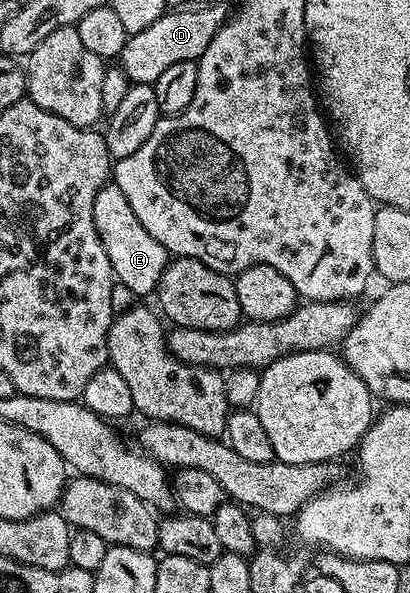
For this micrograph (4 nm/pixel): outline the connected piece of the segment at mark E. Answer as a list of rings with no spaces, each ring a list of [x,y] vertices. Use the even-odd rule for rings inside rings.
[[[106,184],[95,196],[95,232],[99,232],[103,252],[107,252],[107,260],[111,260],[113,277],[121,282],[133,294],[152,295],[161,282],[165,267],[171,261],[169,251],[139,224],[139,216],[131,212],[131,204],[127,204],[127,196],[119,192],[119,188],[112,184]]]

